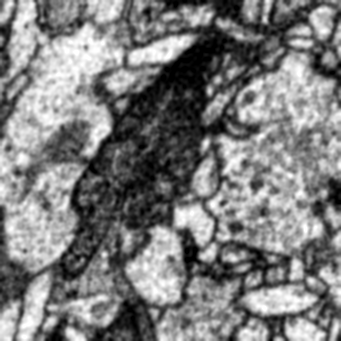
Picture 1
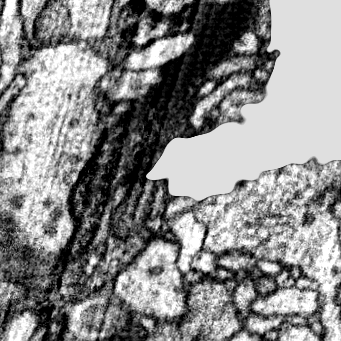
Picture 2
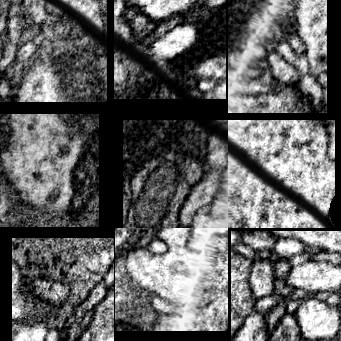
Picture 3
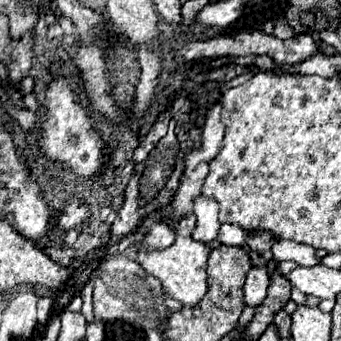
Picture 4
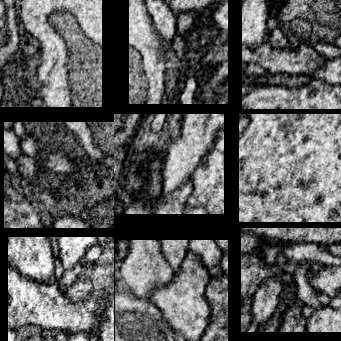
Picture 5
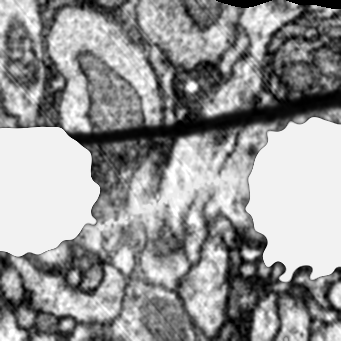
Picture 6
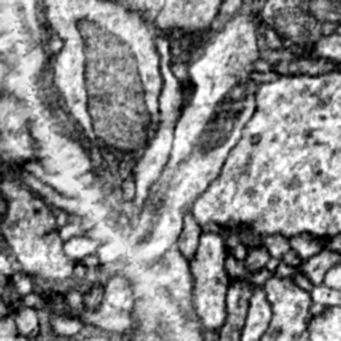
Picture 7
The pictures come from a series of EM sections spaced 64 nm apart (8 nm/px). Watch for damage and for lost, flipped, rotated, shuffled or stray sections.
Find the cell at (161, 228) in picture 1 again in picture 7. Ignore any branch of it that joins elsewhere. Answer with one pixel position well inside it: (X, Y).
(211, 282)

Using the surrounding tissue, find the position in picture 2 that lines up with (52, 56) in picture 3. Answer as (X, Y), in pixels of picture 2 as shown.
(46, 84)

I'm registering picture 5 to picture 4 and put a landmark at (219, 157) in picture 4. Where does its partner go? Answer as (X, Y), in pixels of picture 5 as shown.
(205, 160)

